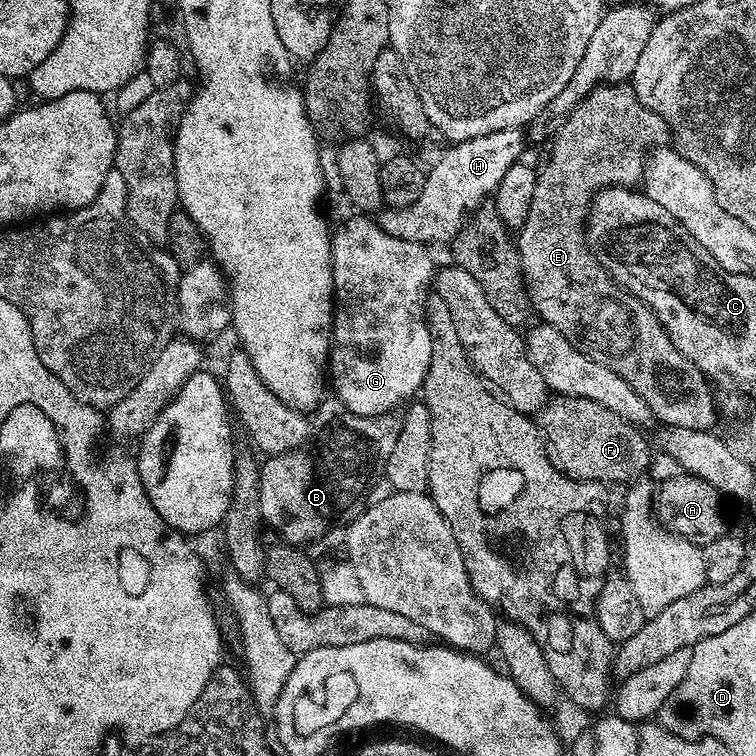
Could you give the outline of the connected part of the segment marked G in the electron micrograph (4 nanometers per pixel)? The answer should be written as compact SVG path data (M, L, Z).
M356 214L353 220L348 220L340 229L331 233L332 237L332 295L334 297L334 311L332 313L332 350L328 353L327 371L330 373L330 388L336 391L336 396L353 412L357 418L366 416L383 416L396 410L400 403L411 401L412 396L424 387L424 379L432 361L430 350L430 330L426 315L426 297L430 292L430 285L434 280L434 267L432 256L423 244L406 242L402 238L394 238L394 234L386 234L375 219L364 214Z

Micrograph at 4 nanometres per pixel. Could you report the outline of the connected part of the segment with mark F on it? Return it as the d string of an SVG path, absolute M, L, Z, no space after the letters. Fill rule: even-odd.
M553 395L538 413L538 427L560 471L577 482L597 480L624 486L647 473L648 444L643 431L590 398Z

